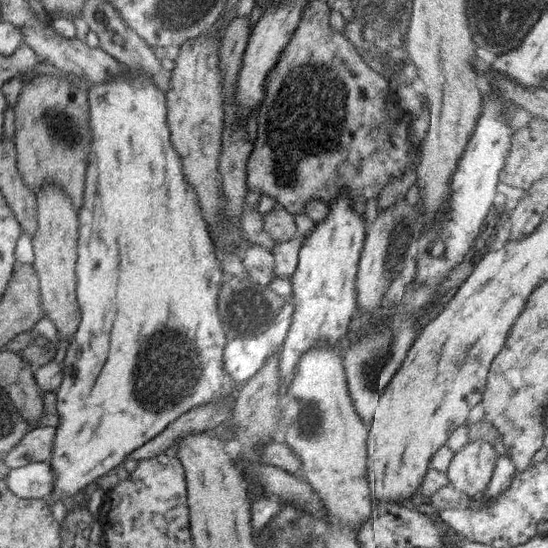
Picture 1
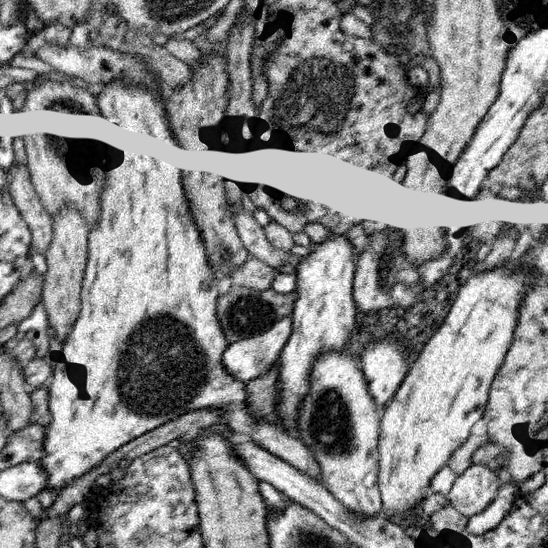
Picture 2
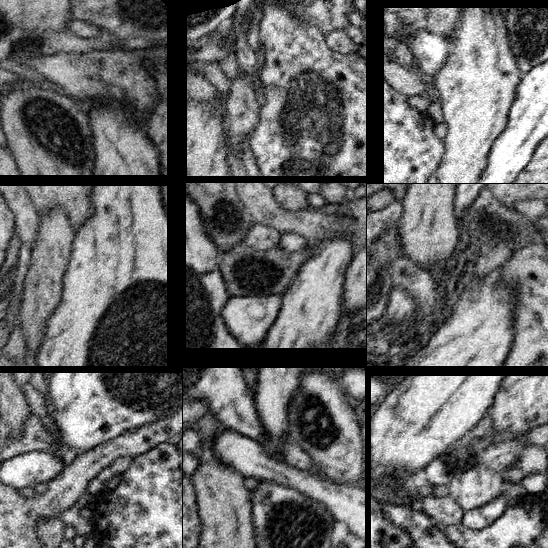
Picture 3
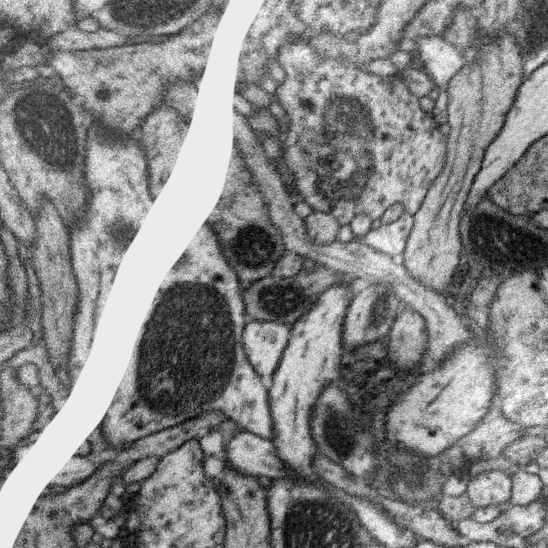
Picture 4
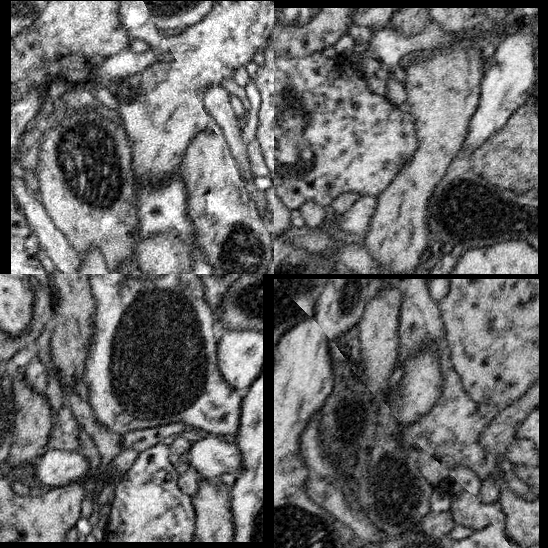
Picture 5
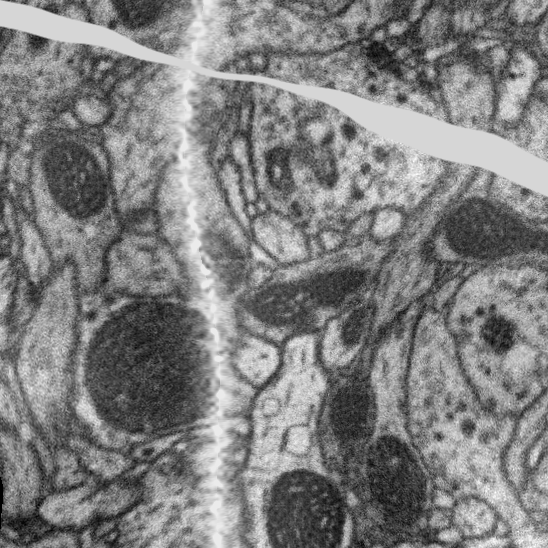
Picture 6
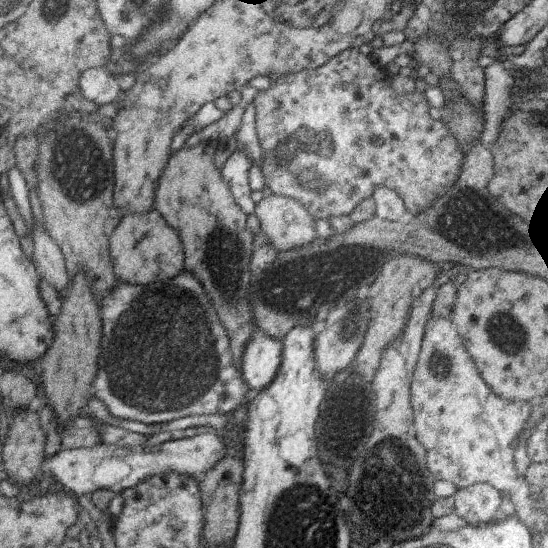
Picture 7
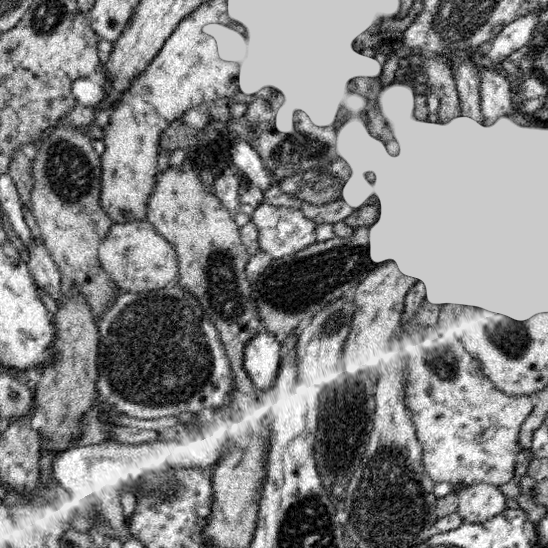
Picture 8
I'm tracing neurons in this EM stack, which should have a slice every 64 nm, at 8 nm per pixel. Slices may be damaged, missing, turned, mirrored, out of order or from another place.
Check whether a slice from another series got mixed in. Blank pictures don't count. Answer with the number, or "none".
none

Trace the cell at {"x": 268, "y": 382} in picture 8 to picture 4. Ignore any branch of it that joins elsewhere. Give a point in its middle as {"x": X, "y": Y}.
{"x": 263, "y": 343}

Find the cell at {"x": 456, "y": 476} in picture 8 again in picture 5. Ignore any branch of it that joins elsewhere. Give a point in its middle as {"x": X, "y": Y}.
{"x": 449, "y": 436}

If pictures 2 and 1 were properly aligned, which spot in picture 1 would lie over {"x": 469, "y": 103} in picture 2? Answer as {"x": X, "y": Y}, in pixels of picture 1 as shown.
{"x": 457, "y": 108}

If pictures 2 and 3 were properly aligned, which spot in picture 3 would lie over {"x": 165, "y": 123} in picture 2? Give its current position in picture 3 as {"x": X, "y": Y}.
{"x": 149, "y": 125}

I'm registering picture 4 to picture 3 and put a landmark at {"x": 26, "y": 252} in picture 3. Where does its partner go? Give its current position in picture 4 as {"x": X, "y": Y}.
{"x": 21, "y": 239}

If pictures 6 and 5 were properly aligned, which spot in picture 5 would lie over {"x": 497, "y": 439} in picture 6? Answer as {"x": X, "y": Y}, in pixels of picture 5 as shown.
{"x": 485, "y": 419}

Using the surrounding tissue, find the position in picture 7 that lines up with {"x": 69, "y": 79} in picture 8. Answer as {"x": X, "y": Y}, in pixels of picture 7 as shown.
{"x": 77, "y": 72}

